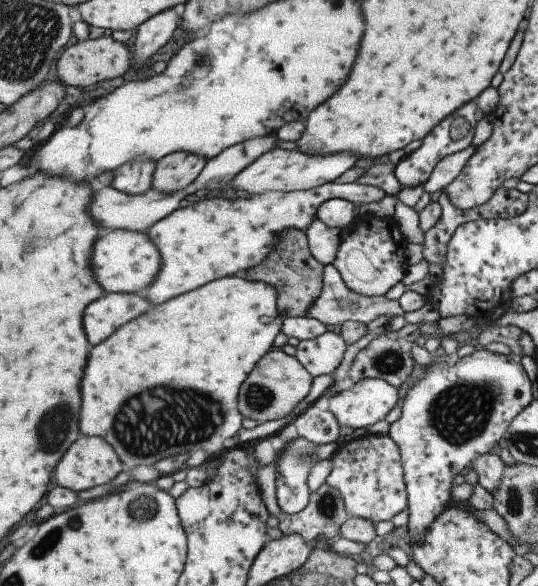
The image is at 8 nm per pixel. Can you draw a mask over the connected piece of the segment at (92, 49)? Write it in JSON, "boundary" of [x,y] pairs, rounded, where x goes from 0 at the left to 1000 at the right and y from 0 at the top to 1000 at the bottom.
{"boundary":[[[184,63],[178,67],[162,67],[156,70],[145,70],[141,72],[141,75],[134,75],[134,78],[126,78],[126,82],[123,82],[123,85],[119,85],[119,89],[112,92],[112,99],[108,99],[108,102],[102,106],[102,118],[97,123],[97,131],[100,131],[108,140],[112,140],[112,143],[130,150],[132,160],[134,160],[136,148],[139,150],[139,148],[151,147],[152,150],[156,150],[160,147],[178,143],[180,140],[190,140],[190,137],[204,137],[208,133],[227,130],[234,123],[234,119],[238,119],[238,114],[243,111],[243,94],[245,94],[245,84],[243,84],[242,73],[232,73],[232,75],[221,73],[208,68],[204,63],[203,65]]]}

